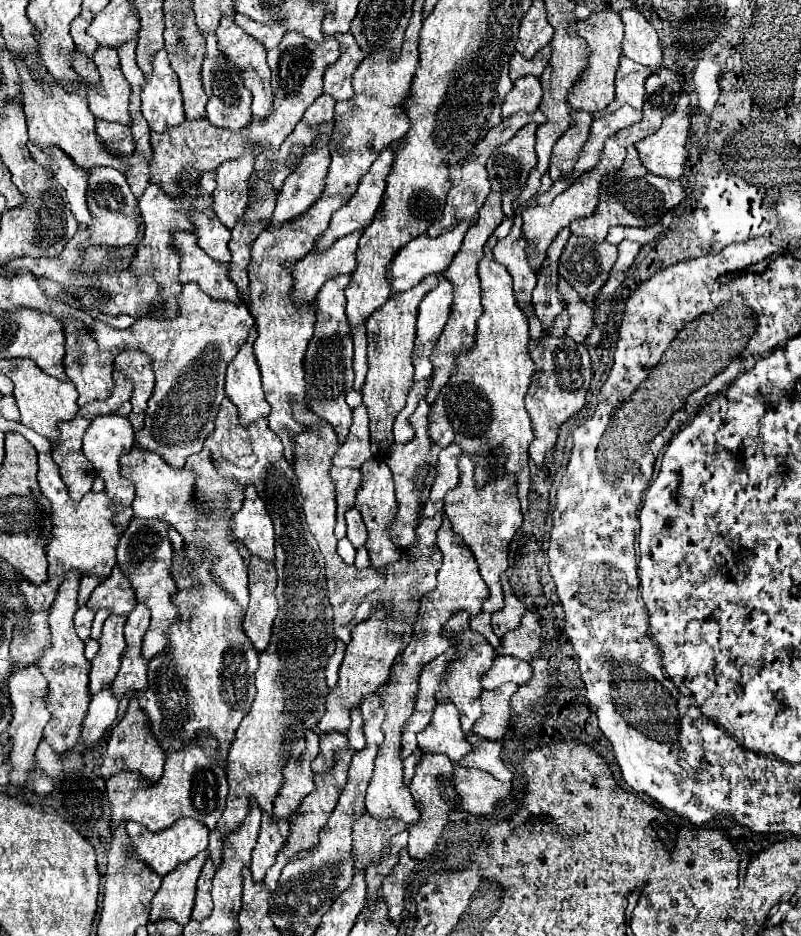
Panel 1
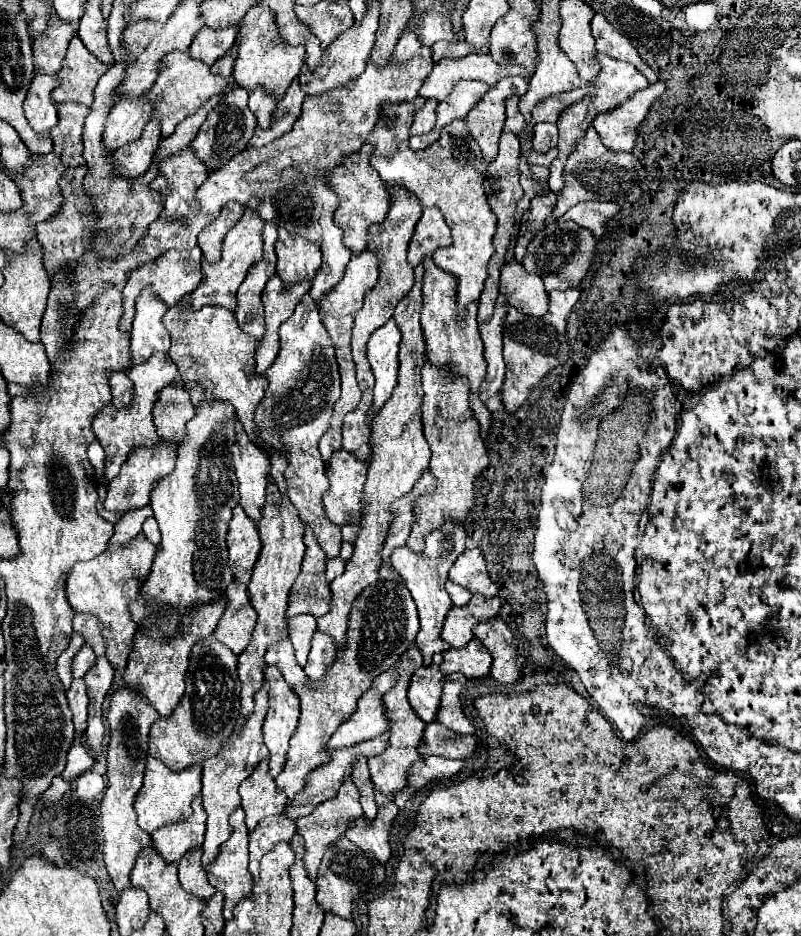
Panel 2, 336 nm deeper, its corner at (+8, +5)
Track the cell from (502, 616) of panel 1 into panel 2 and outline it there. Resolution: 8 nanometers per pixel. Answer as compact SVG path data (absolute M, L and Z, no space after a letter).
M465 549L463 555L453 563L449 579L457 585L467 587L471 593L479 593L485 597L497 595L497 585L489 579L485 559L479 549Z

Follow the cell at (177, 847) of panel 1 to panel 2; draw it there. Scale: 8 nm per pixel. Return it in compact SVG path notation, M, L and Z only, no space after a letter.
M147 757L145 765L145 781L143 787L135 799L135 811L139 815L137 823L143 831L153 833L161 825L169 821L183 821L187 819L191 811L191 801L201 795L201 769L203 767L187 767L185 771L169 771L159 759Z

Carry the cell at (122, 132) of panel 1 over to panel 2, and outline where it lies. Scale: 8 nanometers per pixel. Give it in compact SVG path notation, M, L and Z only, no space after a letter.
M57 103L59 123L51 131L53 151L61 155L61 163L65 167L85 165L83 159L83 121L89 115L89 107L81 103Z

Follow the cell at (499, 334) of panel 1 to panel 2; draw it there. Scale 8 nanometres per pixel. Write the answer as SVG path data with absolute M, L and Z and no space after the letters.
M418 96L414 101L389 103L385 111L381 111L381 119L369 133L365 143L373 145L373 155L369 163L379 171L383 181L405 181L405 185L419 197L419 203L429 207L439 207L449 229L451 229L451 245L441 247L433 253L433 261L437 267L453 273L459 281L457 295L459 295L459 309L461 313L471 301L477 301L483 283L487 279L487 263L493 255L493 233L495 233L495 215L485 199L483 179L489 163L481 159L481 149L477 147L475 139L469 135L465 119L453 121L443 127L441 137L429 145L425 151L413 151L409 147L409 117L415 115L425 99Z

